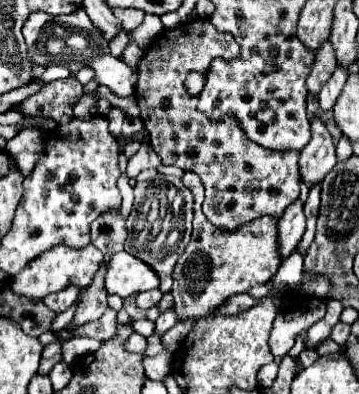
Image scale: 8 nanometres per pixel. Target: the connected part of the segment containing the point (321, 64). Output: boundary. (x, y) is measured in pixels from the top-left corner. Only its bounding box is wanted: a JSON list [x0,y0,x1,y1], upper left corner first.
[306,41,338,95]

